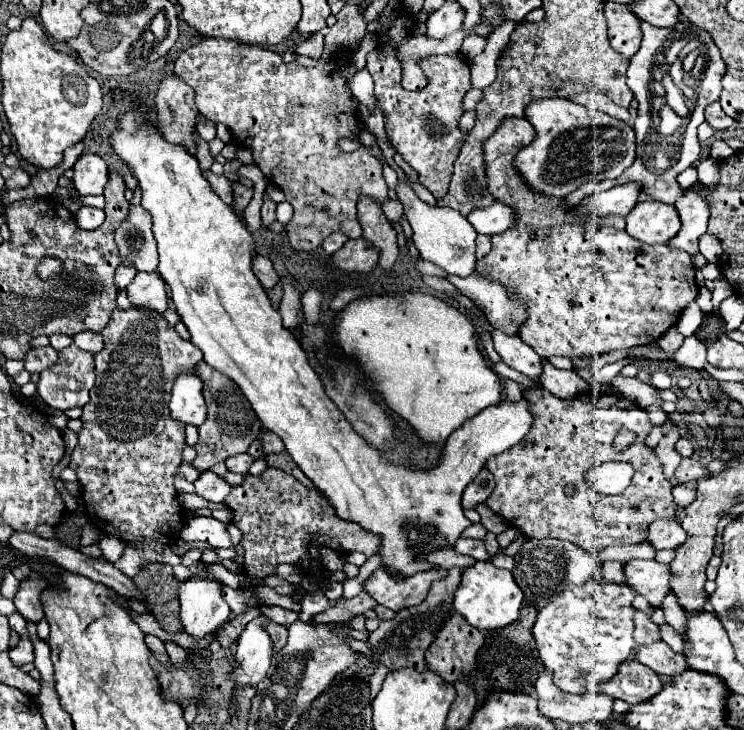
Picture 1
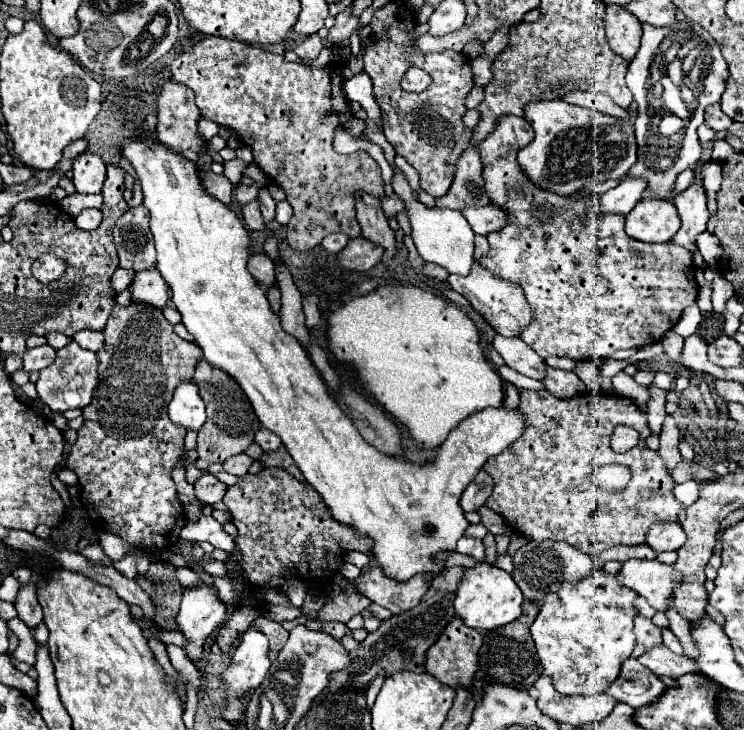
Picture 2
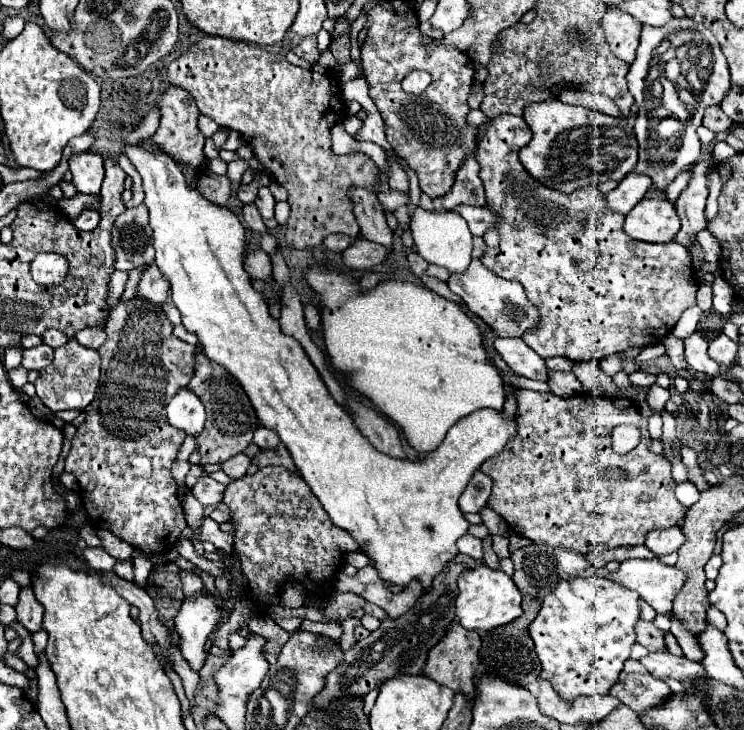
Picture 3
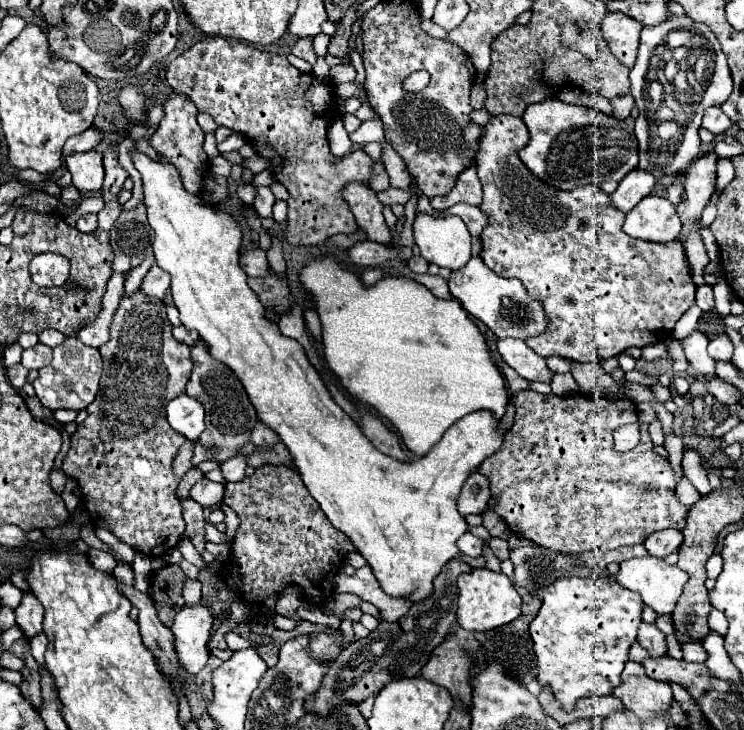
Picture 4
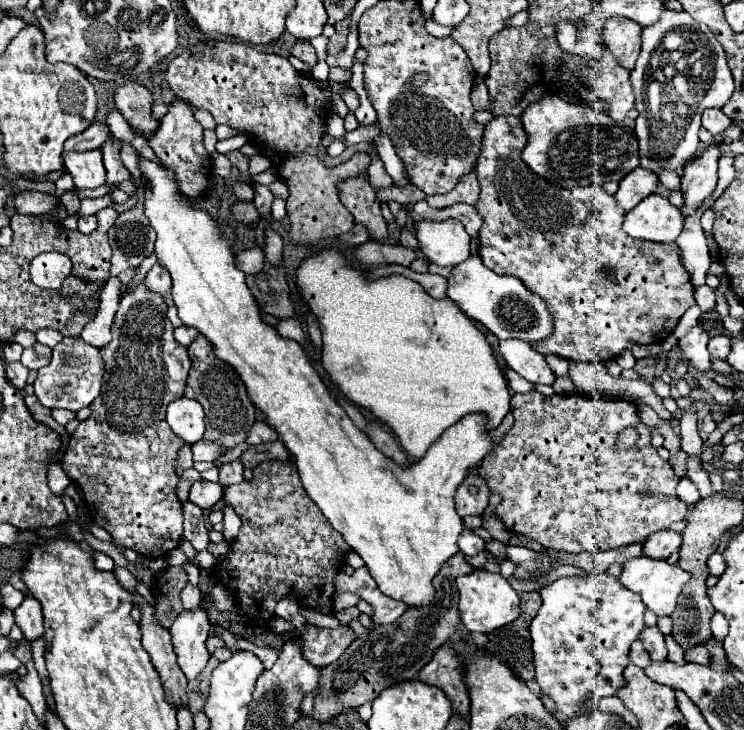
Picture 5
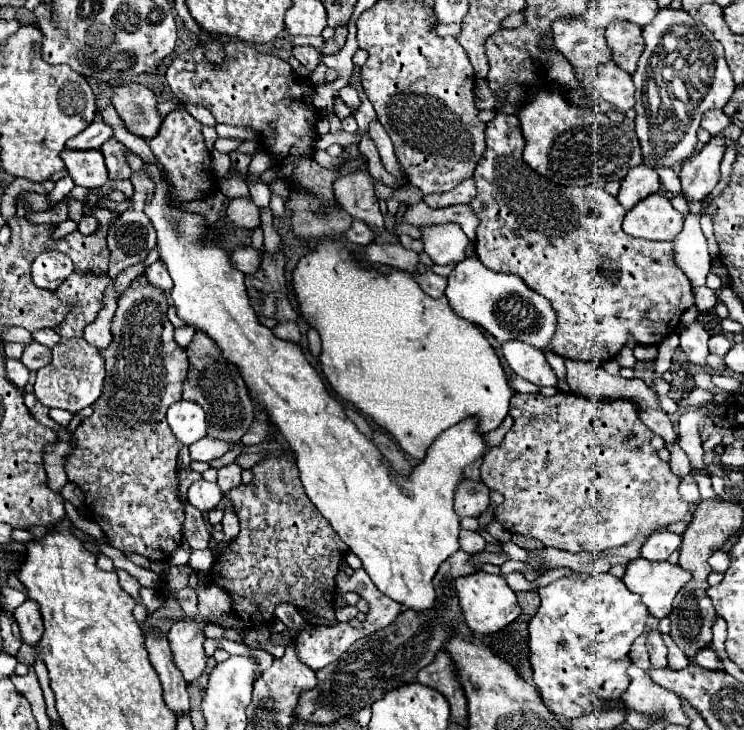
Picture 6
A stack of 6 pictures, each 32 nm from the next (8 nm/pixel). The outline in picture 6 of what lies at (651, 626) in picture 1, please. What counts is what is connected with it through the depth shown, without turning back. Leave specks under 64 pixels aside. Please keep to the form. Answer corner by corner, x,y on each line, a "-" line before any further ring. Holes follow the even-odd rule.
650,632
646,640
646,648
650,652
650,668
666,668
666,646
660,638
660,632

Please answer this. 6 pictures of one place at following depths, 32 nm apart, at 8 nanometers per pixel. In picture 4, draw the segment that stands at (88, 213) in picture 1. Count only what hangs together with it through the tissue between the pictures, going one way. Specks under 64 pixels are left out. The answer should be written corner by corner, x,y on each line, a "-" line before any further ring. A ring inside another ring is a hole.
88,214
88,216
82,216
82,218
78,220
76,228
78,228
80,232
86,232
86,234
90,234
90,232
94,232
94,230
96,230
96,224
98,224
98,218
96,218
96,214

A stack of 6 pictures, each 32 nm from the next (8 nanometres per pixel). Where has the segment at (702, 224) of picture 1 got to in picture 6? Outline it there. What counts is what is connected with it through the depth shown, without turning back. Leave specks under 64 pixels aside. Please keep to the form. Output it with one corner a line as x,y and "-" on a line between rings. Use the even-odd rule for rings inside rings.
712,136
704,148
684,160
680,182
688,200
704,200
720,182
720,162
726,150
722,136

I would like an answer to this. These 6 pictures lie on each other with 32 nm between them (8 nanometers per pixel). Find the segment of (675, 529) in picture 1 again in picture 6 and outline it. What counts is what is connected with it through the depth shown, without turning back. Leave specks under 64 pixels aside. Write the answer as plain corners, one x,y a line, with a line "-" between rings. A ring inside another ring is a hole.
654,532
648,536
646,544
640,548
640,556
650,560
650,562
664,562
668,556
678,550
682,538
672,532

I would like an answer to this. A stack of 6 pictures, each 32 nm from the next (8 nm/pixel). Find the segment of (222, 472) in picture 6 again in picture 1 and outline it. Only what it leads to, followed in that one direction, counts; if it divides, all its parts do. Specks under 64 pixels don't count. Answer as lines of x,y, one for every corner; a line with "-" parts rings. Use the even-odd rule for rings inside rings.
236,454
236,456
230,456
224,464
228,468
228,472
234,472
234,474
248,474
248,468
252,466
254,458
250,454

